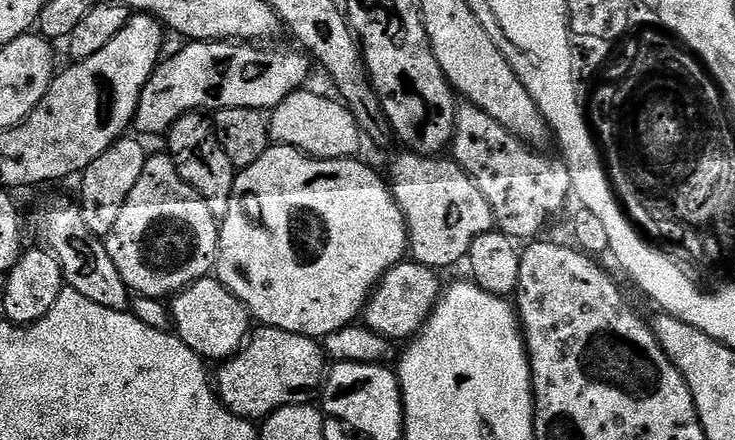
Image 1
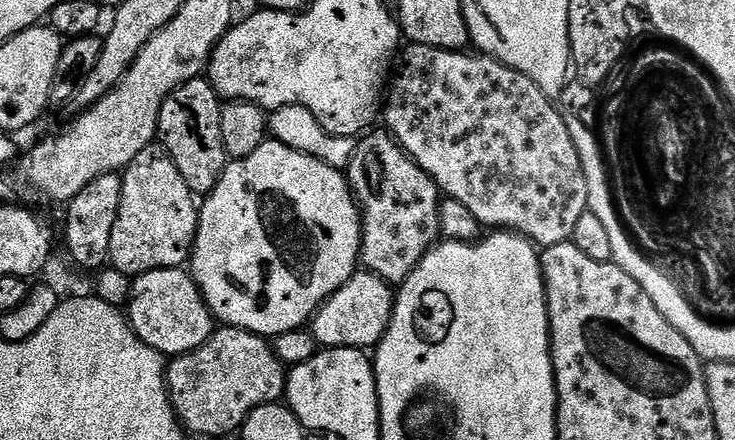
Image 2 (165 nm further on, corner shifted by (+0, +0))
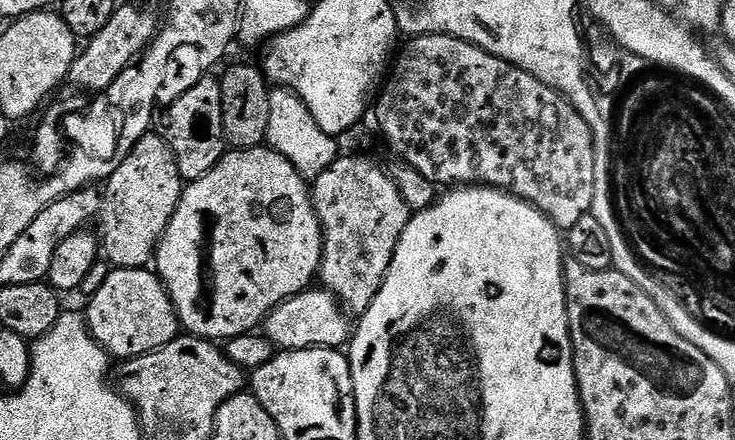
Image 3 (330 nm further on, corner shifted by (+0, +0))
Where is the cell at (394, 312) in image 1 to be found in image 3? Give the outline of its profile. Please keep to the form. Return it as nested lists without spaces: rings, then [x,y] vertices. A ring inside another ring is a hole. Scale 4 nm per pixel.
[[[312,286],[282,302],[264,319],[262,334],[271,342],[273,349],[297,352],[307,348],[343,349],[349,343],[354,331],[349,313],[340,306],[336,297],[324,291],[323,287]]]

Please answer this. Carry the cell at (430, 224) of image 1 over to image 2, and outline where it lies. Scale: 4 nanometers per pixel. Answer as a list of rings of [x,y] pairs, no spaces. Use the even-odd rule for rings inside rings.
[[[369,131],[359,137],[356,152],[348,163],[346,175],[348,185],[360,209],[360,258],[359,263],[367,271],[382,278],[389,286],[403,284],[405,278],[418,266],[418,262],[437,243],[440,231],[440,202],[442,193],[436,183],[428,177],[387,131]]]

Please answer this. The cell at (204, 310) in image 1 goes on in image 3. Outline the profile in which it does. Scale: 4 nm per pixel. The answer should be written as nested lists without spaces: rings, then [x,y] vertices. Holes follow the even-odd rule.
[[[147,267],[112,268],[106,282],[102,282],[102,286],[98,286],[98,290],[93,296],[87,297],[86,304],[88,304],[86,319],[90,334],[104,347],[109,357],[116,359],[117,356],[117,361],[120,362],[150,354],[154,350],[174,342],[182,332],[180,319],[170,294],[155,271],[149,270]]]

